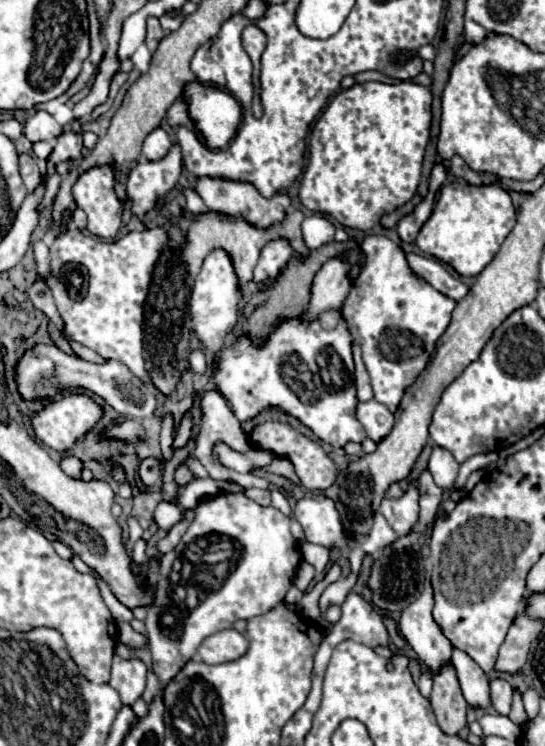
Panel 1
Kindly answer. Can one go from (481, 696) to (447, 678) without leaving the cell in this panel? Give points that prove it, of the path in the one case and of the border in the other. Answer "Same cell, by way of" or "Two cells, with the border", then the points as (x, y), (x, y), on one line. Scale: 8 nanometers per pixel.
Two cells, with the border (450, 661), (457, 671), (457, 678), (468, 705)

